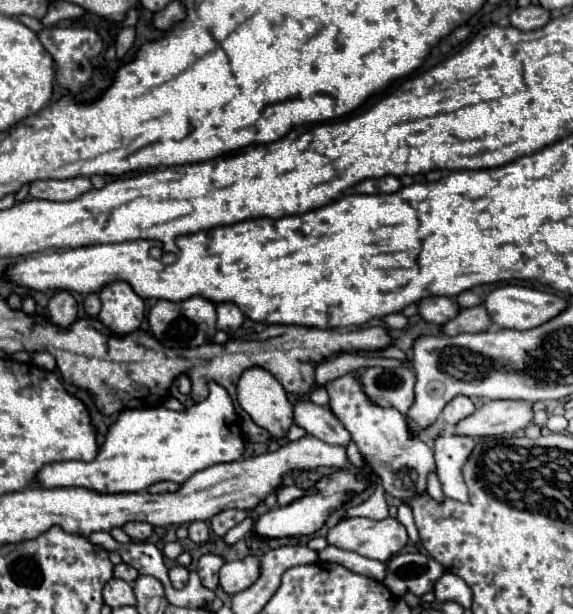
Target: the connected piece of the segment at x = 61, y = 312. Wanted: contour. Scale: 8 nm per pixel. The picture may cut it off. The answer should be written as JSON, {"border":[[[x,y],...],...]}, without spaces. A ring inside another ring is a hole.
{"border":[[[61,290],[55,296],[51,296],[47,308],[49,308],[51,320],[57,326],[69,326],[77,318],[77,302],[71,296],[71,292],[67,292],[67,290]]]}

